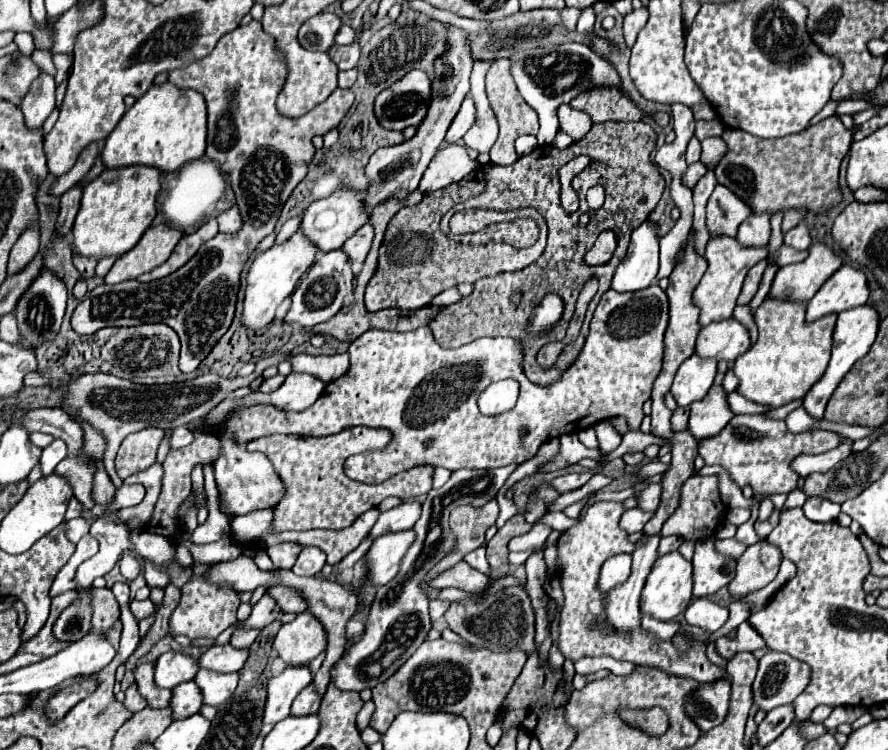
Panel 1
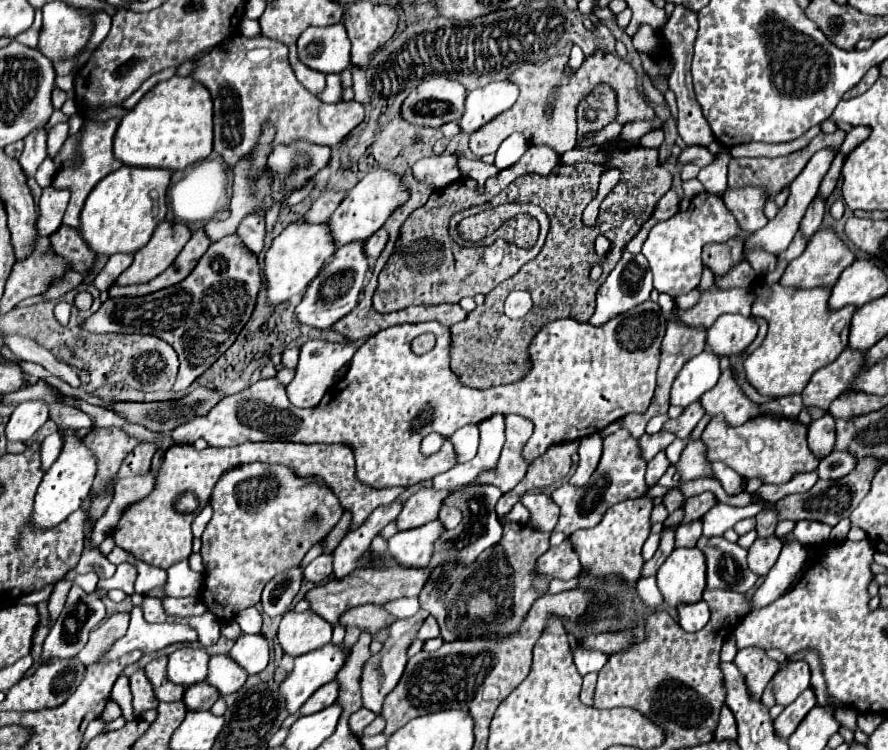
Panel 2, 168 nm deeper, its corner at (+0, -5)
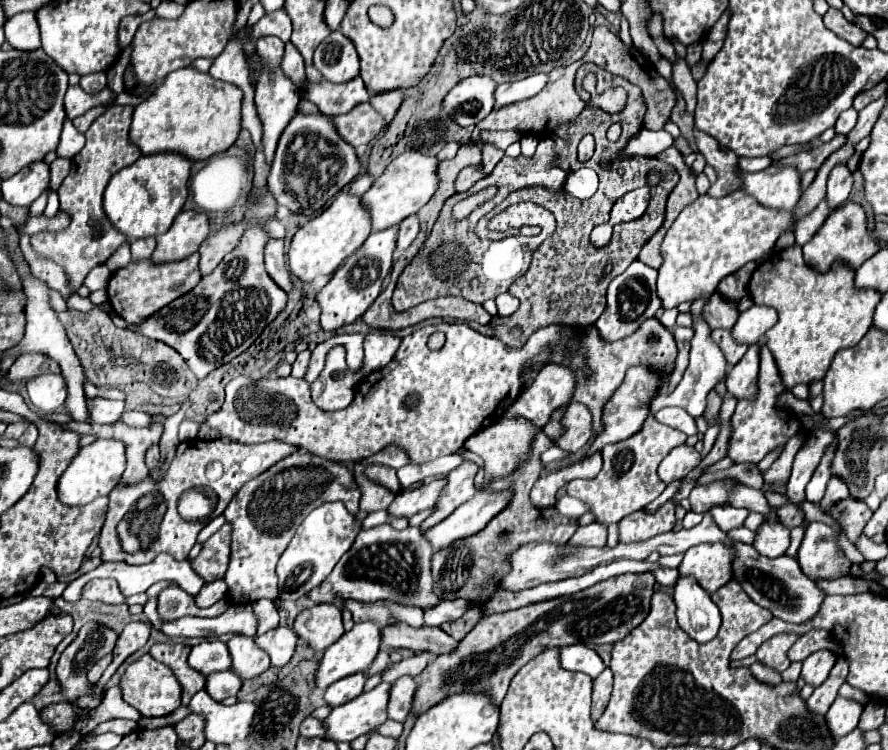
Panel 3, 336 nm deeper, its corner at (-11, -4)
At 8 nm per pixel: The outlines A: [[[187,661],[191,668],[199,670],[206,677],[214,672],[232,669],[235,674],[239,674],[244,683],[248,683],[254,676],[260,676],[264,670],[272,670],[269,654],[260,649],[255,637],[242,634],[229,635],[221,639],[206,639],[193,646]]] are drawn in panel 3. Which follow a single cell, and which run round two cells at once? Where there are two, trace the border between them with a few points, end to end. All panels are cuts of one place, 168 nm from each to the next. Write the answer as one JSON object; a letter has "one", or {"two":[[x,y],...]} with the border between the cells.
{"A":{"two":[[226,638],[225,643],[231,658],[231,668]]}}

